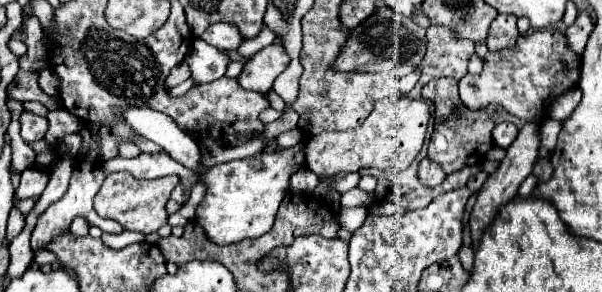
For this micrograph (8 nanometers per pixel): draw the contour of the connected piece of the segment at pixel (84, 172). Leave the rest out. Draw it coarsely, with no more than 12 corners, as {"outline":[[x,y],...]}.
{"outline":[[80,163],[70,189],[40,215],[32,249],[46,249],[76,217],[102,231],[122,225],[98,217],[94,195],[104,183],[96,163]]}

